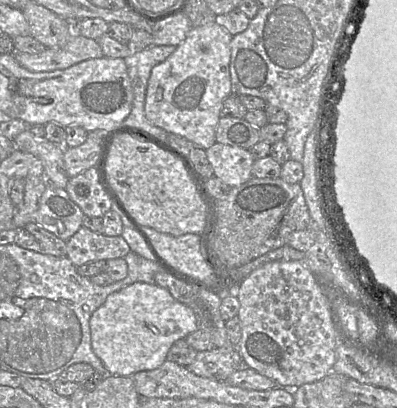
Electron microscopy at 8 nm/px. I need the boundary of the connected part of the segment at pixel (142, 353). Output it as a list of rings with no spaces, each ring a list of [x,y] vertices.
[[[143,282],[111,293],[92,313],[89,326],[92,350],[108,374],[129,377],[160,367],[174,342],[198,330],[190,307],[177,301],[167,289]]]

